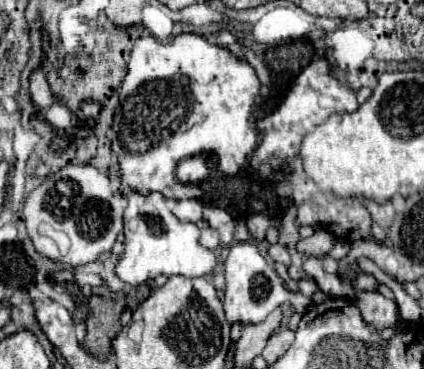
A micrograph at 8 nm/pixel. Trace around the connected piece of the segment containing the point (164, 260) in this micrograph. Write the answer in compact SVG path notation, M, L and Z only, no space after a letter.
M160 193L128 195L128 207L124 211L124 253L116 263L116 275L126 285L138 287L158 275L184 275L184 277L208 277L214 273L218 263L216 253L204 249L198 243L200 229L194 223L182 223L180 219L170 213L166 207L166 199Z

